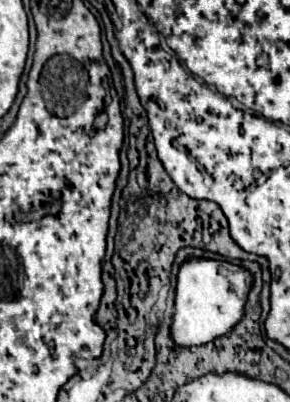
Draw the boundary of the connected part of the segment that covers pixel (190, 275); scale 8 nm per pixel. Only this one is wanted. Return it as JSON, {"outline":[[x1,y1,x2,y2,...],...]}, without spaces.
{"outline":[[193,259,179,269,177,279,177,297,175,297,175,313,171,335,177,345,203,345,221,337,237,325,243,317,245,299,239,299,229,283,229,279,219,271,221,263]]}

